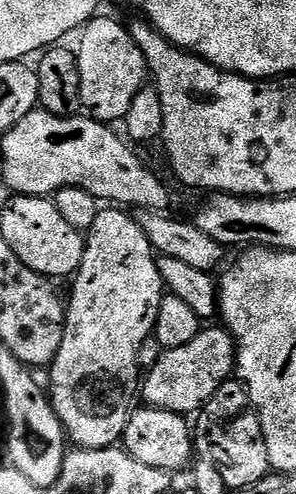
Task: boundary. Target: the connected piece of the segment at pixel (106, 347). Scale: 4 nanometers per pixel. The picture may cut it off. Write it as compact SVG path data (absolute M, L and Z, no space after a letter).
M102 209L99 210L96 221L90 226L88 234L85 236L86 248L84 257L80 261L78 270L73 276L74 288L70 291L70 299L66 303L66 324L64 325L64 337L60 341L60 349L56 353L53 363L48 370L50 372L50 404L54 406L54 412L58 414L58 420L66 431L66 438L75 448L94 451L97 447L112 447L121 440L126 432L126 422L130 419L132 404L130 398L136 395L136 388L140 383L140 371L138 375L138 354L142 351L142 342L149 340L154 334L156 325L156 313L160 313L160 301L164 294L164 284L160 277L158 259L154 247L144 237L144 229L140 229L137 218L126 209Z

